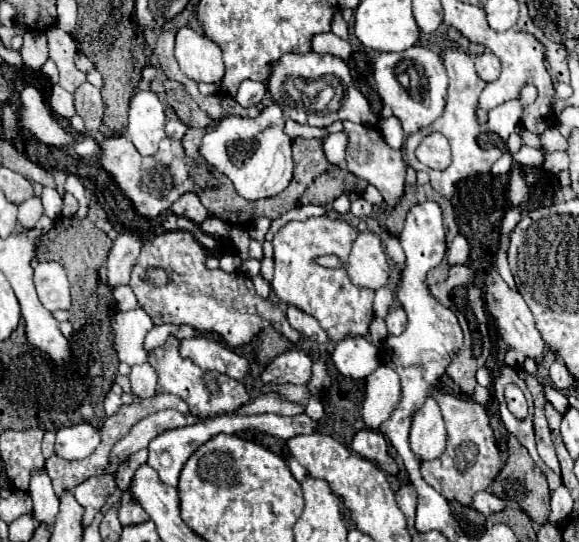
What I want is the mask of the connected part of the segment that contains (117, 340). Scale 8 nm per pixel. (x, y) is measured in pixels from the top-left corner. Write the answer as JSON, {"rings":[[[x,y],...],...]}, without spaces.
{"rings":[[[143,307],[131,311],[117,311],[113,317],[113,347],[121,363],[137,365],[147,361],[147,351],[143,347],[145,335],[153,329],[151,317]]]}

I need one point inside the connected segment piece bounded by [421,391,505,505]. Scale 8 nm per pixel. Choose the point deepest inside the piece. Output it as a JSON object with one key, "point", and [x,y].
{"point":[472,459]}

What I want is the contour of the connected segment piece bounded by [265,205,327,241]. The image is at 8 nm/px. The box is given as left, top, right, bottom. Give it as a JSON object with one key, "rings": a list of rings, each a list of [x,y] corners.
{"rings":[[[299,205],[299,207],[291,209],[291,211],[283,213],[279,219],[275,219],[275,221],[271,223],[271,229],[269,229],[265,239],[266,241],[272,241],[273,237],[275,237],[275,231],[279,231],[279,227],[283,227],[285,223],[289,223],[289,221],[293,221],[293,219],[303,221],[303,219],[309,219],[309,217],[319,217],[319,215],[323,215],[325,211],[327,211],[327,209],[325,209],[323,205]]]}

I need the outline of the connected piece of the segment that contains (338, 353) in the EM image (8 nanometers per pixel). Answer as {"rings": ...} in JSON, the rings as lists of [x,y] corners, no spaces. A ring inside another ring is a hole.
{"rings":[[[347,337],[339,341],[331,359],[339,373],[351,379],[365,379],[381,363],[379,349],[365,337]]]}

